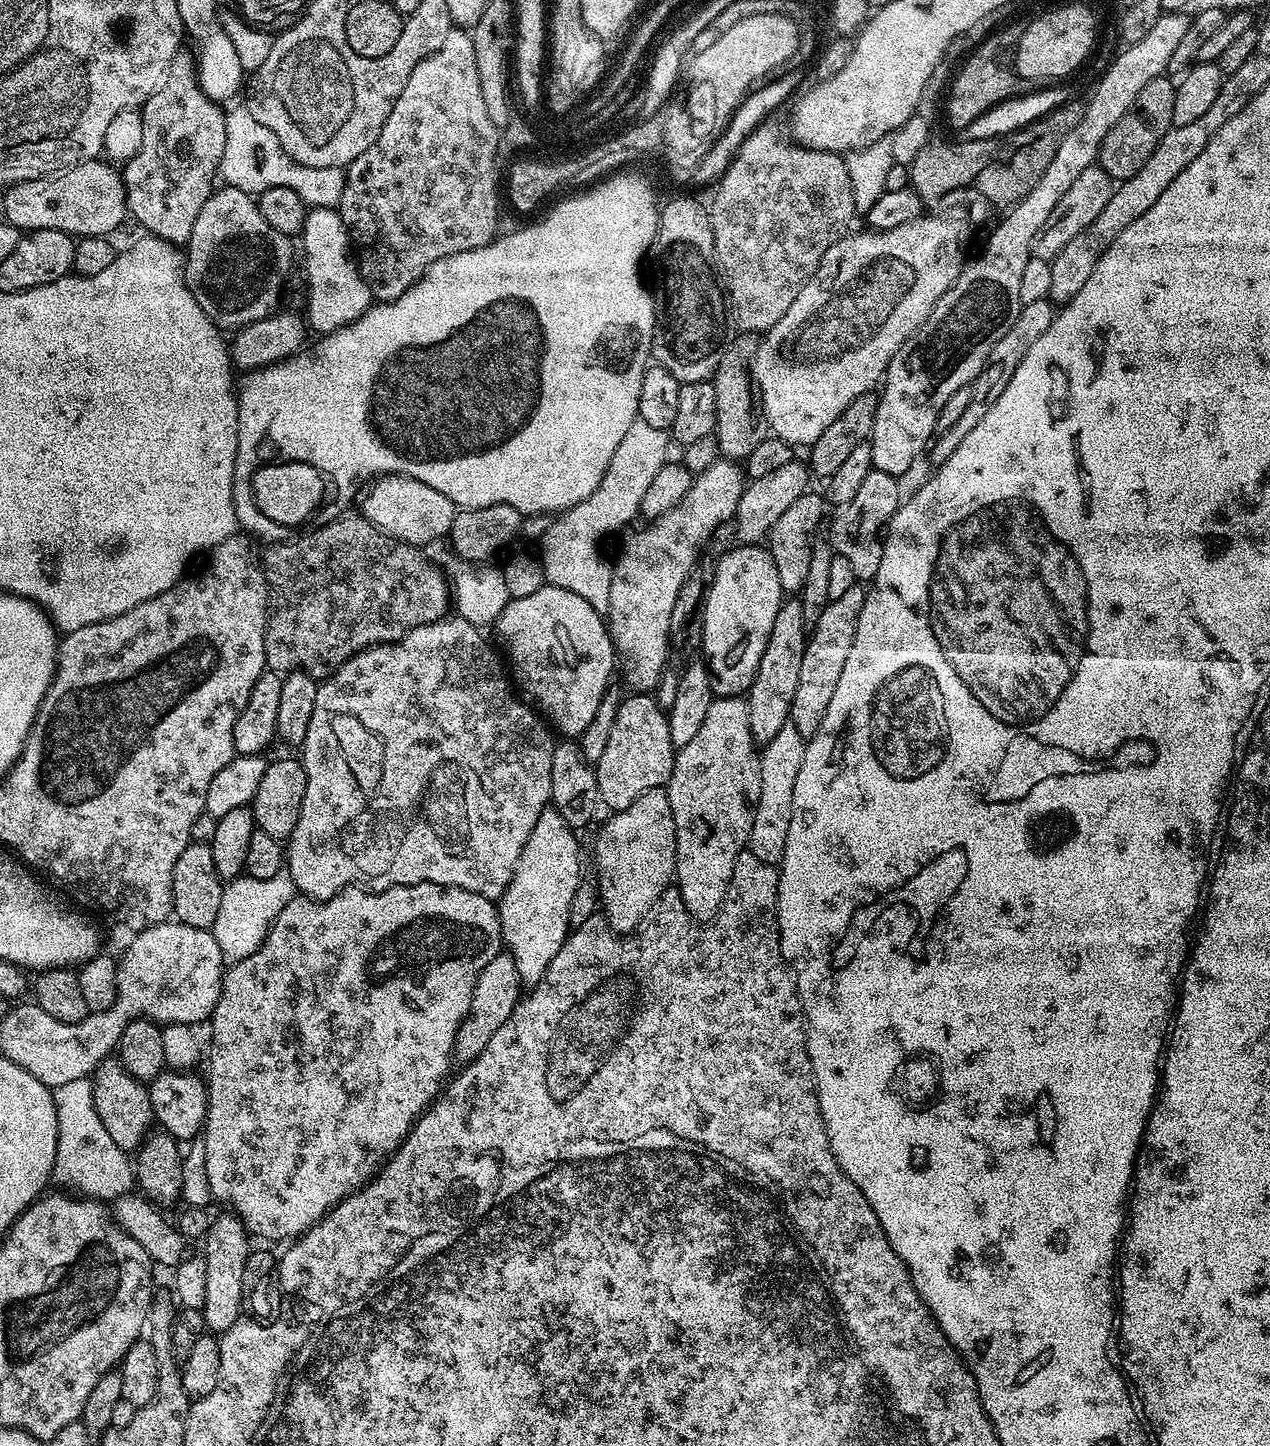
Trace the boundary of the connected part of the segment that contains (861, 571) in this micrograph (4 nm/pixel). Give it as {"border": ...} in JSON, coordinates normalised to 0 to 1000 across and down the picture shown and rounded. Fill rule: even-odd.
{"border":[[[687,324],[685,328],[682,328],[676,342],[672,342],[672,345],[664,349],[659,353],[661,355],[655,360],[654,376],[656,382],[669,388],[669,392],[672,394],[675,402],[686,402],[690,400],[696,380],[694,369],[698,366],[703,355],[708,353],[710,348],[709,334],[706,330]]]}

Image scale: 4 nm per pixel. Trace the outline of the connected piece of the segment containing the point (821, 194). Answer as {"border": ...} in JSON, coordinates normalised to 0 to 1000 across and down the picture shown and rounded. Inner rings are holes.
{"border":[[[606,85],[598,86],[587,95],[586,100],[580,104],[576,113],[563,128],[564,133],[561,136],[561,141],[559,140],[561,161],[562,162],[562,173],[561,174],[562,187],[572,203],[572,207],[575,211],[575,216],[579,223],[580,221],[586,226],[583,228],[589,231],[605,230],[613,223],[613,220],[616,220],[616,217],[619,217],[619,214],[622,214],[622,209],[625,209],[625,206],[628,206],[628,201],[631,201],[631,198],[639,192],[641,187],[644,187],[644,184],[647,181],[647,176],[650,176],[650,173],[654,173],[654,170],[657,170],[657,167],[660,167],[666,163],[672,157],[672,156],[670,156],[671,149],[675,149],[672,142],[672,131],[669,131],[669,120],[665,114],[665,108],[661,105],[633,102],[618,89],[617,91],[613,86]]]}

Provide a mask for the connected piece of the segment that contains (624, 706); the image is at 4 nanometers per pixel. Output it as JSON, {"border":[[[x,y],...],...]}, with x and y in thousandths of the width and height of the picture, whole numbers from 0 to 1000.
{"border":[[[492,481],[488,485],[487,494],[483,497],[483,505],[480,505],[480,511],[477,512],[477,519],[468,530],[473,557],[476,559],[479,558],[479,560],[487,560],[496,557],[496,555],[502,555],[502,552],[506,552],[506,549],[512,546],[522,546],[531,533],[533,519],[534,518],[528,513],[525,492],[518,488],[516,481]]]}

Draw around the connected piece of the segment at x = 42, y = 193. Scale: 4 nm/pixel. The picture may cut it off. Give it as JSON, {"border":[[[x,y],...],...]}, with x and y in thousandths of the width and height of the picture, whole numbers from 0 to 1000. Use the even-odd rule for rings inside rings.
{"border":[[[81,110],[59,113],[46,120],[34,124],[18,124],[6,128],[3,133],[3,149],[6,154],[19,160],[39,158],[49,159],[57,165],[84,164],[102,149],[98,122],[87,113]],[[82,113],[82,113],[81,113]]]}

